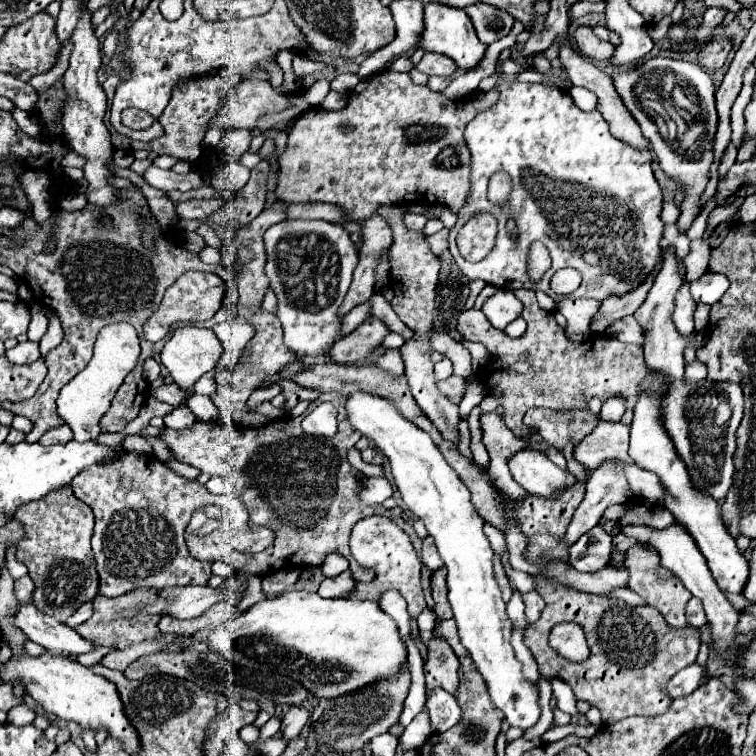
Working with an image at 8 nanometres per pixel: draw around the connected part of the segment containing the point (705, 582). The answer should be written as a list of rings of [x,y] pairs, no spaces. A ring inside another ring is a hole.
[[[674,523],[674,527],[666,527],[666,529],[652,529],[652,527],[644,527],[644,525],[622,525],[620,531],[626,537],[634,537],[634,539],[638,539],[642,543],[652,543],[656,547],[656,551],[660,553],[660,557],[662,557],[662,567],[674,571],[674,575],[678,575],[682,579],[684,587],[704,603],[708,625],[712,629],[710,649],[716,653],[716,657],[728,657],[734,649],[738,649],[736,623],[738,623],[740,611],[736,611],[730,605],[730,601],[722,595],[722,591],[718,589],[716,581],[712,579],[712,573],[710,573],[705,557],[698,549],[691,535],[686,533],[686,529],[682,525],[678,525],[678,523]]]

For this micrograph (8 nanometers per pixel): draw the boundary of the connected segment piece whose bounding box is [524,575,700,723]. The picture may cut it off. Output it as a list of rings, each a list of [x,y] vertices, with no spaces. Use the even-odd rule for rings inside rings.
[[[544,575],[532,577],[546,607],[540,619],[524,631],[524,643],[534,653],[542,675],[562,677],[572,687],[576,699],[588,701],[600,709],[604,723],[616,723],[630,715],[656,717],[668,711],[672,699],[664,695],[664,683],[668,683],[676,671],[696,661],[700,647],[698,629],[674,629],[654,607],[632,607],[622,599],[582,593],[574,587],[552,583]],[[560,621],[582,625],[590,647],[588,661],[578,665],[566,663],[548,645],[548,633]]]

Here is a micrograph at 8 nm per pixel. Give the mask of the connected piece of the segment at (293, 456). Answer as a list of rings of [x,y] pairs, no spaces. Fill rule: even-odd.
[[[326,393],[326,395],[320,395],[310,409],[314,409],[316,405],[320,405],[322,401],[330,401],[338,407],[338,433],[332,437],[332,439],[318,439],[318,437],[308,437],[304,435],[302,427],[300,427],[300,421],[306,417],[300,415],[300,417],[288,417],[288,419],[278,419],[278,421],[270,421],[266,423],[264,427],[258,427],[258,429],[246,429],[246,427],[222,427],[220,423],[216,421],[196,421],[192,427],[188,429],[182,429],[182,431],[176,431],[176,429],[170,429],[170,427],[164,427],[160,435],[156,435],[158,441],[164,441],[170,449],[170,453],[182,461],[182,463],[188,463],[188,465],[194,465],[196,469],[200,469],[202,473],[208,473],[210,477],[214,475],[244,475],[244,489],[248,493],[244,493],[244,503],[248,507],[248,513],[250,513],[250,519],[256,523],[256,525],[264,525],[264,527],[270,527],[274,533],[276,533],[276,539],[270,547],[266,547],[264,551],[256,553],[256,555],[242,555],[238,551],[230,553],[232,557],[218,557],[218,553],[206,553],[206,545],[204,545],[204,537],[196,537],[192,535],[190,531],[196,531],[192,529],[192,523],[188,525],[186,529],[186,543],[188,543],[188,549],[194,557],[200,557],[200,559],[208,559],[208,561],[216,561],[216,559],[222,559],[226,561],[234,571],[246,571],[246,573],[254,573],[254,575],[266,575],[266,573],[272,573],[276,569],[282,569],[282,567],[298,567],[294,563],[310,563],[310,565],[322,565],[324,557],[330,555],[330,553],[340,553],[344,555],[348,561],[350,561],[350,569],[352,569],[352,577],[356,581],[372,581],[374,579],[374,571],[372,569],[366,569],[366,567],[360,567],[350,551],[348,551],[348,537],[350,537],[350,531],[352,531],[352,525],[368,515],[386,515],[390,517],[392,513],[388,509],[384,509],[382,505],[376,505],[376,507],[364,507],[360,503],[360,473],[348,463],[348,449],[354,447],[354,443],[362,437],[358,431],[352,429],[352,425],[348,423],[346,419],[346,409],[344,409],[344,395],[336,395],[336,393]]]

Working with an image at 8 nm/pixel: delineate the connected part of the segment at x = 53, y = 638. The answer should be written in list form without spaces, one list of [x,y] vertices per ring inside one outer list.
[[[20,605],[14,623],[28,635],[30,641],[42,645],[54,655],[62,651],[74,655],[96,651],[96,643],[80,637],[74,629],[68,629],[64,623],[40,613],[34,605]]]

